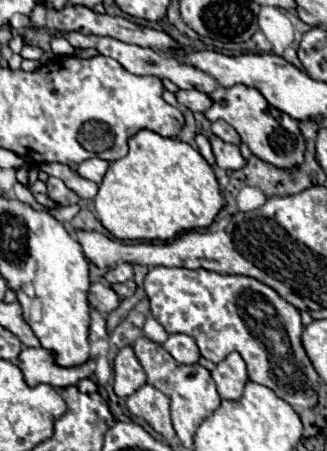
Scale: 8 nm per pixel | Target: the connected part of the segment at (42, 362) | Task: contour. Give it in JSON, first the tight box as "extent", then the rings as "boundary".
{"extent":[16,348,94,388],"boundary":[[[24,348],[16,360],[18,368],[24,374],[24,380],[28,386],[36,384],[48,384],[54,388],[66,388],[76,384],[82,378],[90,378],[94,374],[94,360],[88,360],[82,366],[74,368],[62,368],[56,366],[52,352],[44,348]]]}

